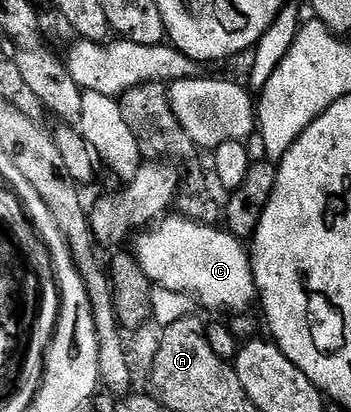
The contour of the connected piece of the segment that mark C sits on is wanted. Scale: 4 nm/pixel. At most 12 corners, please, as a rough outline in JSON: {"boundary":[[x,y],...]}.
{"boundary":[[164,216],[136,238],[150,283],[208,310],[257,297],[227,229]]}

